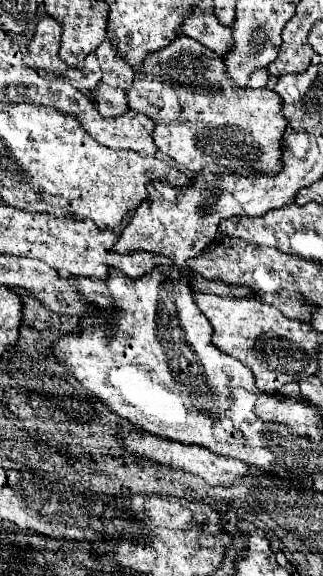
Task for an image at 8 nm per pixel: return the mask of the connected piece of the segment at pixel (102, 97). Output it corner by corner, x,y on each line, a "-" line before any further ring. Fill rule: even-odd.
113,89
113,91
93,91
95,105
101,109
103,117
115,117
117,113
127,111
127,101
125,101
125,91
123,89

